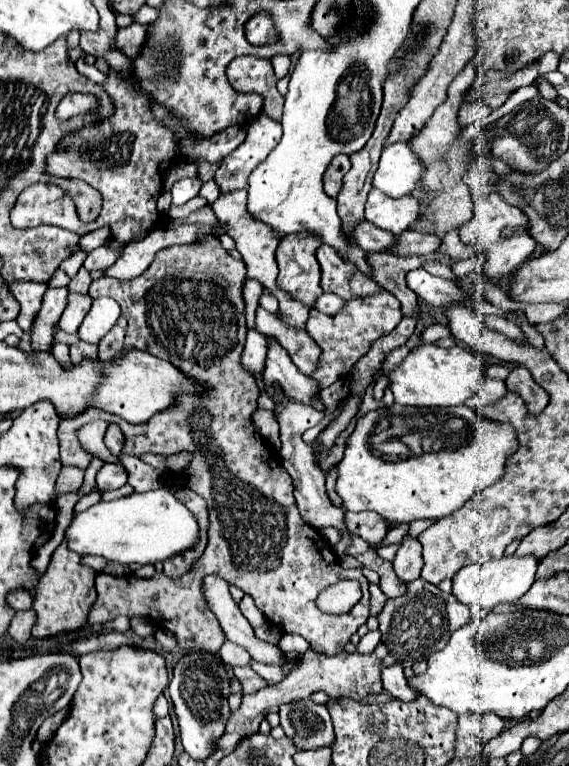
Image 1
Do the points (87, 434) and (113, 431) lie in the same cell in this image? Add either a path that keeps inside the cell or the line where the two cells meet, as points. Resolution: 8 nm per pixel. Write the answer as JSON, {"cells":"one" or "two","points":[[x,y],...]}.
{"cells":"two","points":[[108,423],[108,428],[105,432],[104,443],[115,456],[119,457]]}

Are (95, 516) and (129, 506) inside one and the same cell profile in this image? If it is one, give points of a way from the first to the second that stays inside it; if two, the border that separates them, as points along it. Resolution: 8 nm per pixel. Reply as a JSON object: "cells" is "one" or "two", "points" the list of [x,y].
{"cells":"one","points":[[110,518]]}

